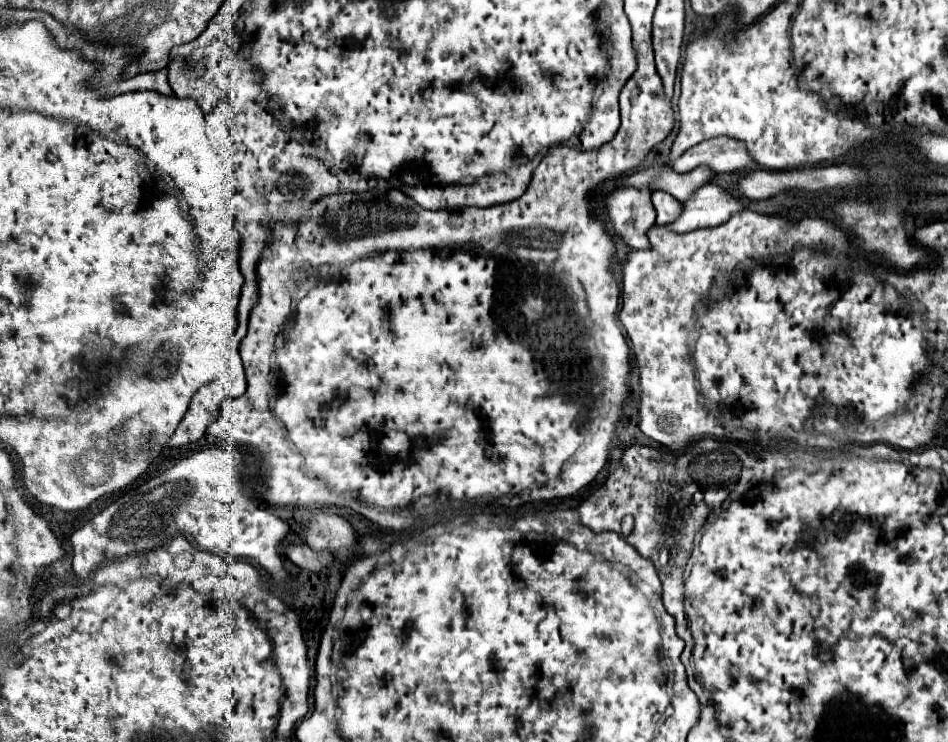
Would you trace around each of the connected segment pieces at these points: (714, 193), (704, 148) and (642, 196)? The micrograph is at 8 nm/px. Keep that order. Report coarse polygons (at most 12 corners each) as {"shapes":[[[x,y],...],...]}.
{"shapes":[[[707,183],[685,203],[667,229],[717,227],[743,203]],[[707,139],[671,163],[675,173],[709,167],[731,173],[753,167],[743,143]],[[617,189],[601,197],[613,235],[649,249],[651,191]]]}

